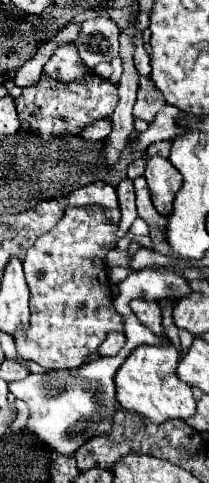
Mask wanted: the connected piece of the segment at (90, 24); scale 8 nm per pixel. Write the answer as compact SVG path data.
M111 18L85 20L75 46L89 68L95 68L101 62L111 62L119 56L119 28Z

